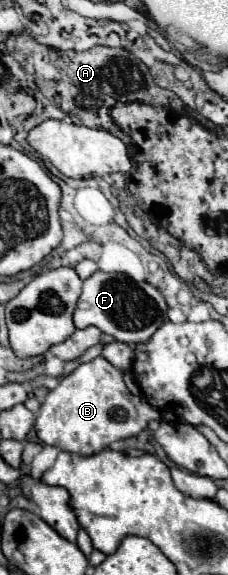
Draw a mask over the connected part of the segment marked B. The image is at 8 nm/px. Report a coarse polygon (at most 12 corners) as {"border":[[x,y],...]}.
{"border":[[103,356],[47,394],[43,444],[89,456],[161,414]]}

